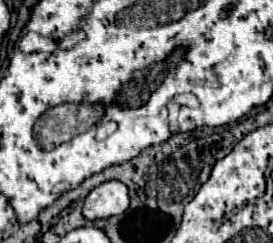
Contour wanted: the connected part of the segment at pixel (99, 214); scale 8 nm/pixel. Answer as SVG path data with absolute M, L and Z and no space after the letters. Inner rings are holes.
M108 180L96 186L84 200L84 216L88 220L110 218L122 214L130 206L130 196L126 184L120 180Z

